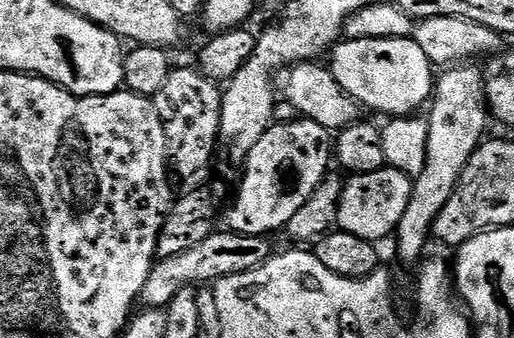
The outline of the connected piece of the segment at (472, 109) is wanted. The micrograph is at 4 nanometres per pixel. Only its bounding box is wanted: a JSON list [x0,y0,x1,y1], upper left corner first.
[394,66,490,265]

